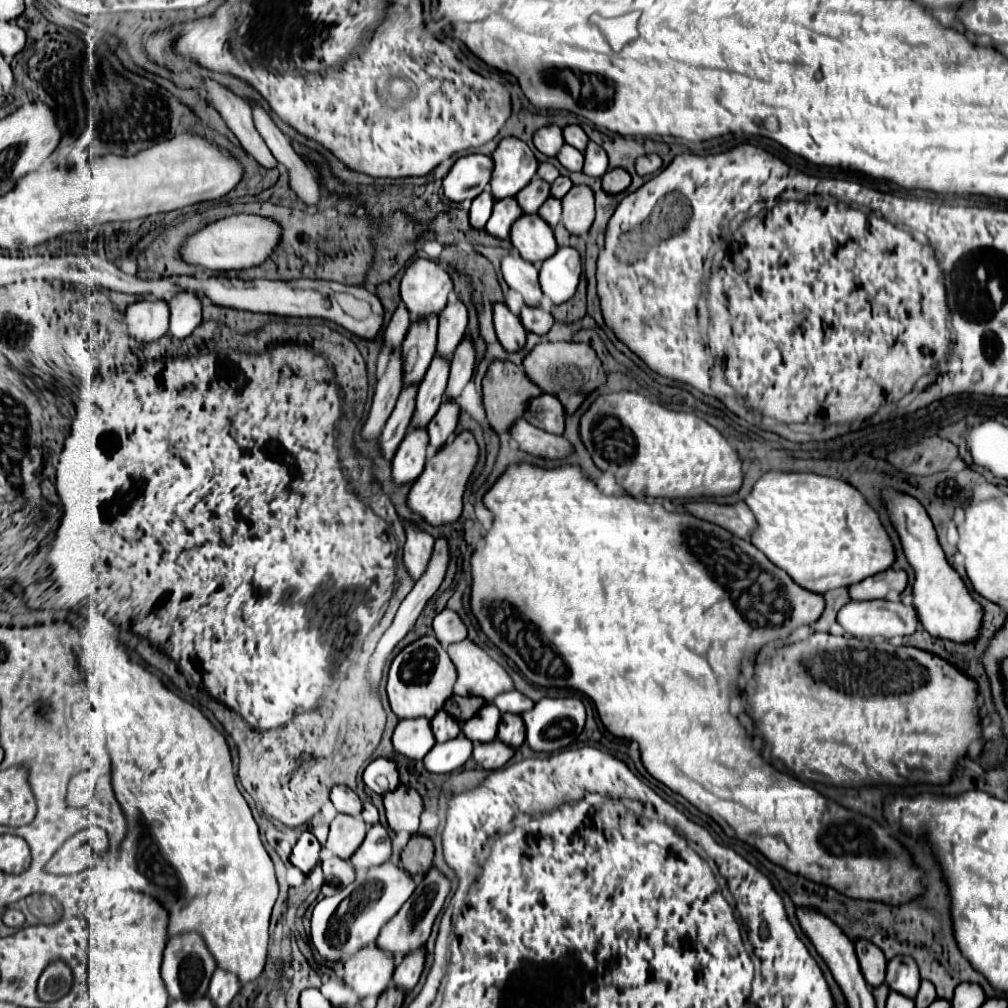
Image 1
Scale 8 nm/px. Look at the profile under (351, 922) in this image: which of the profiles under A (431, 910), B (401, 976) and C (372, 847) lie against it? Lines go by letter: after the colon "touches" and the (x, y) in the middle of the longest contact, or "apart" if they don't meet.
A: touches (396, 911)
B: apart
C: touches (372, 866)

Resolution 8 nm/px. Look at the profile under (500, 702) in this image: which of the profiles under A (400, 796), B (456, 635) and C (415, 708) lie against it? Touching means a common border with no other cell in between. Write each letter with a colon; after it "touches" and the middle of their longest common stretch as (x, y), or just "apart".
A: apart
B: apart
C: apart

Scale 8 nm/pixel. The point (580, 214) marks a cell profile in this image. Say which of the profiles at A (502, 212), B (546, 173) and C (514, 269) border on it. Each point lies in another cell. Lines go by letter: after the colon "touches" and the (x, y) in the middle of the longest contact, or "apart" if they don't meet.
A: apart
B: apart
C: apart

